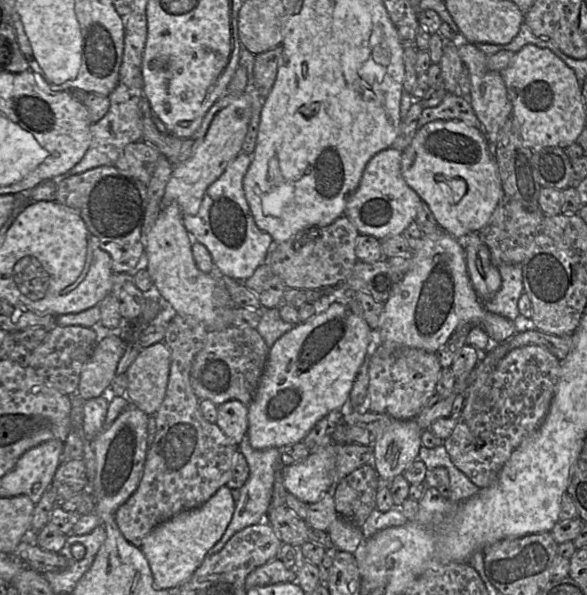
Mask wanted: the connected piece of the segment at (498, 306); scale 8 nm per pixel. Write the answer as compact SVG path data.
M500 263L502 284L499 291L483 302L484 308L492 313L506 317L514 323L519 316L518 300L523 293L522 264Z

